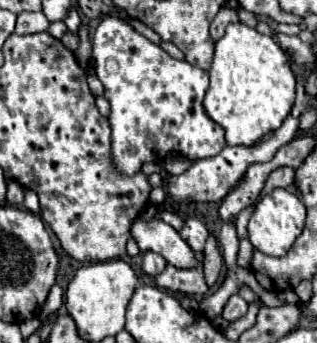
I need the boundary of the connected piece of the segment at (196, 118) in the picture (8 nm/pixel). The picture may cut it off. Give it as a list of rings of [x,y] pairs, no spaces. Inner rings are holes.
[[[104,17],[92,37],[92,65],[98,79],[104,85],[104,97],[110,103],[110,127],[112,127],[112,165],[118,173],[132,177],[144,163],[164,161],[170,155],[182,155],[190,161],[208,159],[218,155],[224,147],[224,129],[214,123],[204,111],[204,95],[208,89],[208,73],[186,61],[176,61],[162,47],[148,41],[132,25],[116,17]]]

